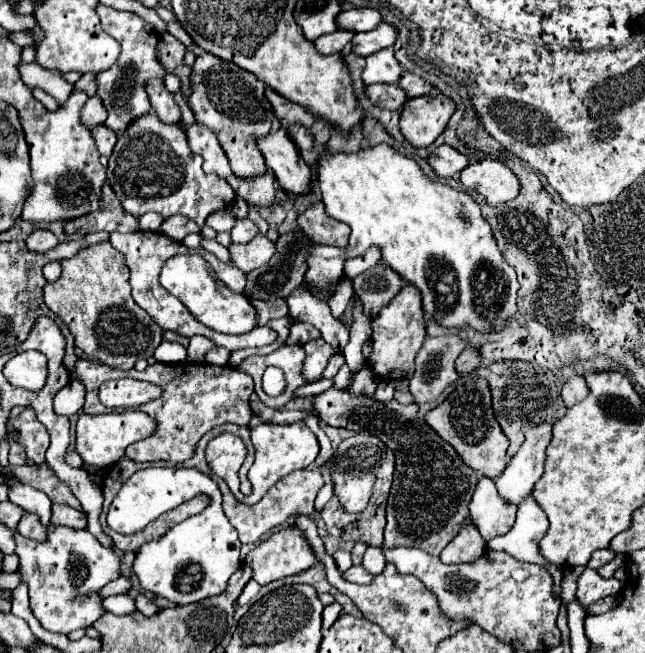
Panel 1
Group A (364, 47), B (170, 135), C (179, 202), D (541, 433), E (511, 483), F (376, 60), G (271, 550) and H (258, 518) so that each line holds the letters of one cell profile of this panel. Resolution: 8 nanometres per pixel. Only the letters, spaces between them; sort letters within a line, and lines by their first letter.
A
B C
D E
F
G
H

